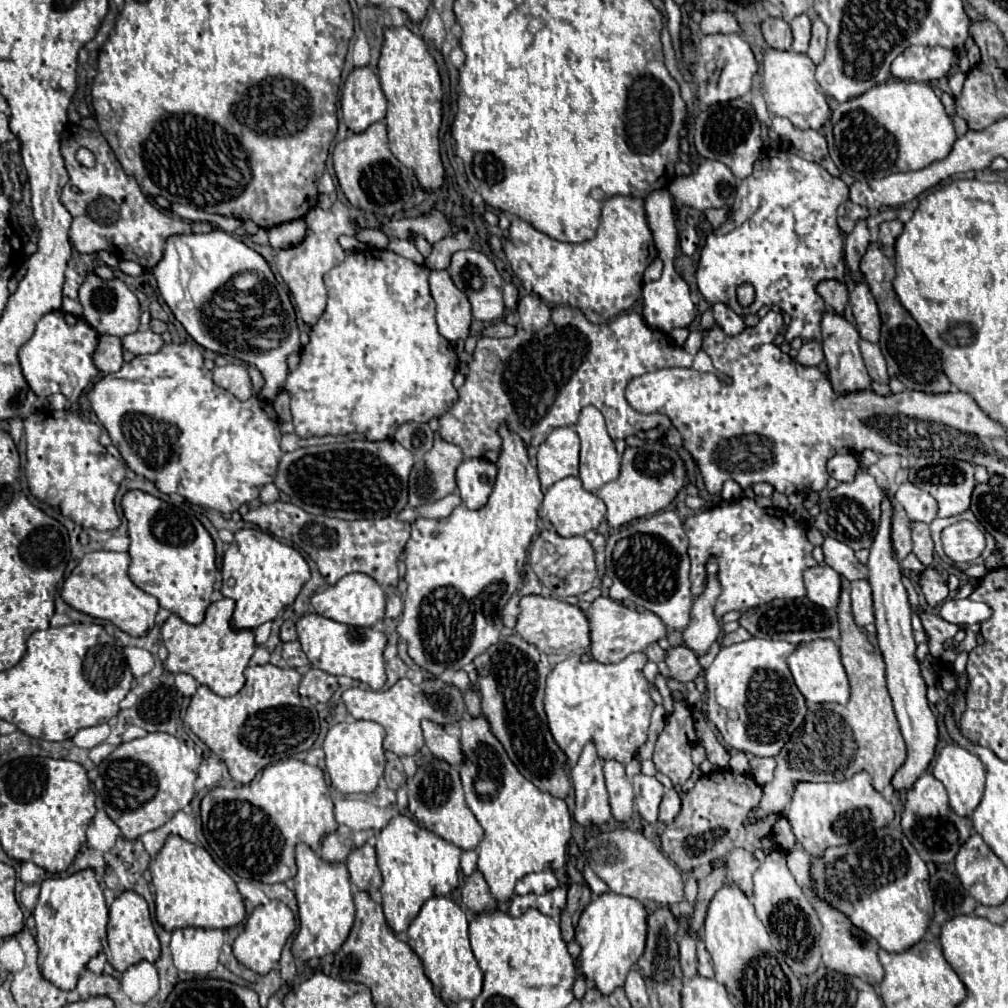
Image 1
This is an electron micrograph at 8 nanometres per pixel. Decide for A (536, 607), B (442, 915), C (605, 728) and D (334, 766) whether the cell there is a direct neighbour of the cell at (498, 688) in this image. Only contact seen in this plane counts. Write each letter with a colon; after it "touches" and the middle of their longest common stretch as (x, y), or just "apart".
A: touches (532, 644)
B: apart
C: touches (547, 720)
D: apart

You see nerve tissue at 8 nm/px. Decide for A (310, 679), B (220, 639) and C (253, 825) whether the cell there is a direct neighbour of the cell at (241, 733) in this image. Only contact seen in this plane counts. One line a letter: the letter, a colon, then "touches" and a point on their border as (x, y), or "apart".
A: touches (298, 686)
B: touches (227, 696)
C: touches (262, 769)

